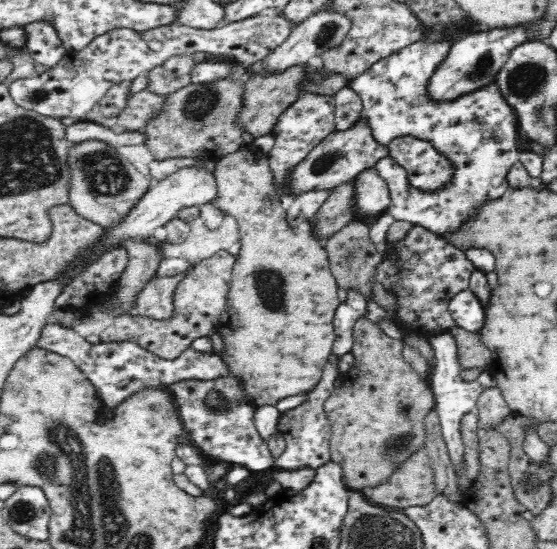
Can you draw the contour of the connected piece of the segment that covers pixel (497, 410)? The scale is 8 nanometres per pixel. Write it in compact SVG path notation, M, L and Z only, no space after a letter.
M486 386L477 399L479 420L483 428L493 429L500 420L508 417L513 412L508 407L502 390L496 386Z

